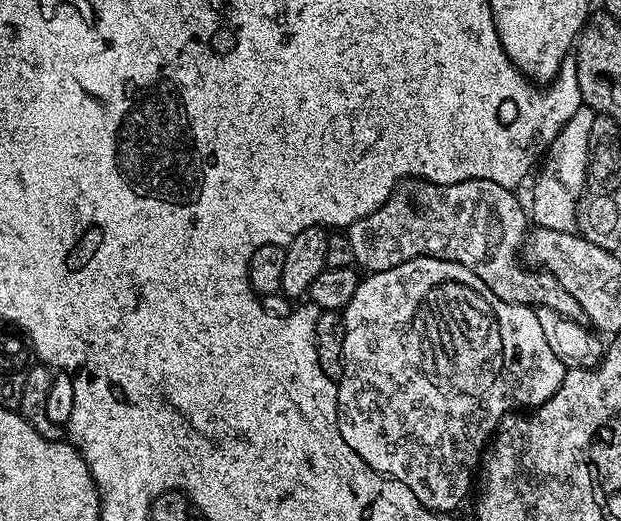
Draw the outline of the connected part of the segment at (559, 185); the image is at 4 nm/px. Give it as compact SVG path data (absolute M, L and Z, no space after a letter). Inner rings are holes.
M588 107L577 109L575 115L567 119L559 135L555 135L555 139L549 144L547 156L544 158L545 166L542 167L541 174L538 175L537 182L533 185L531 221L534 226L543 229L567 230L572 230L576 226L579 198L585 192L591 123L594 116L595 113Z

